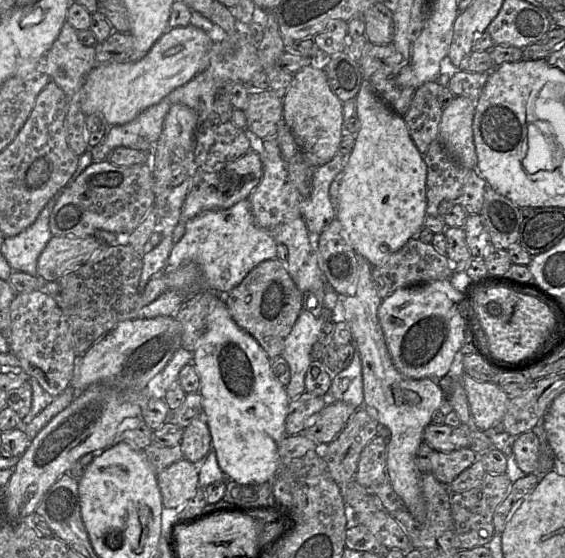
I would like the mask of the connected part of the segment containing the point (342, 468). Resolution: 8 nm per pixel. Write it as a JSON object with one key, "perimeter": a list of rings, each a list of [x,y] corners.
{"perimeter":[[[361,407],[335,439],[321,448],[321,456],[336,483],[354,479],[361,452],[377,436],[378,425],[366,407]]]}

